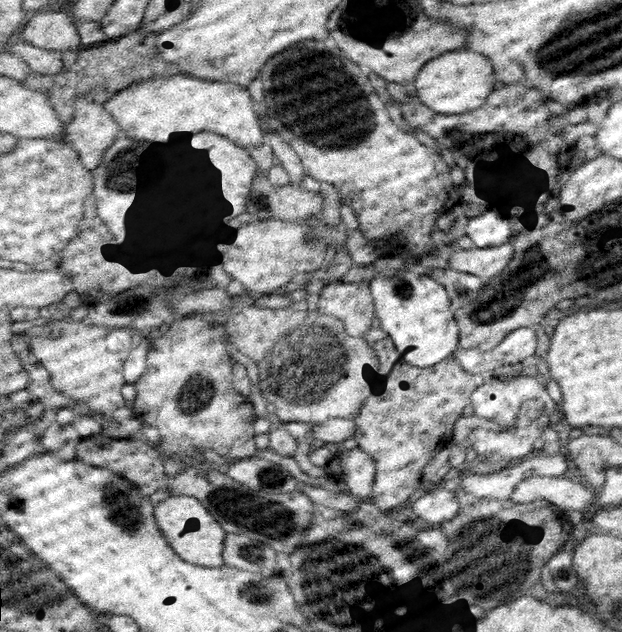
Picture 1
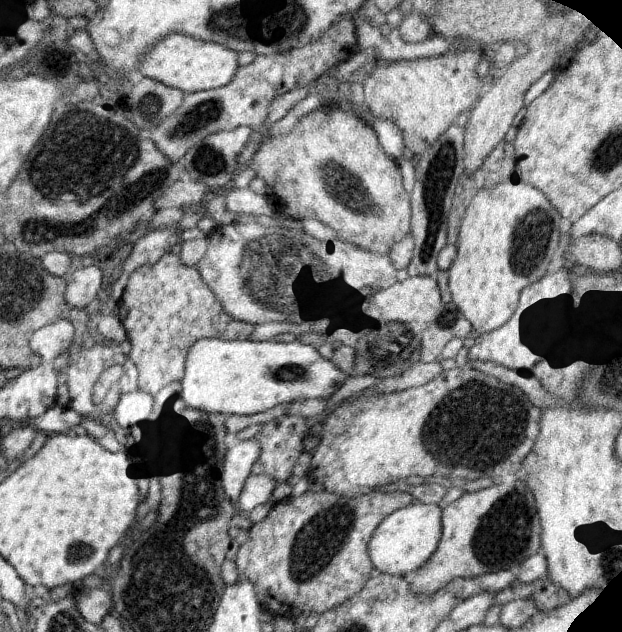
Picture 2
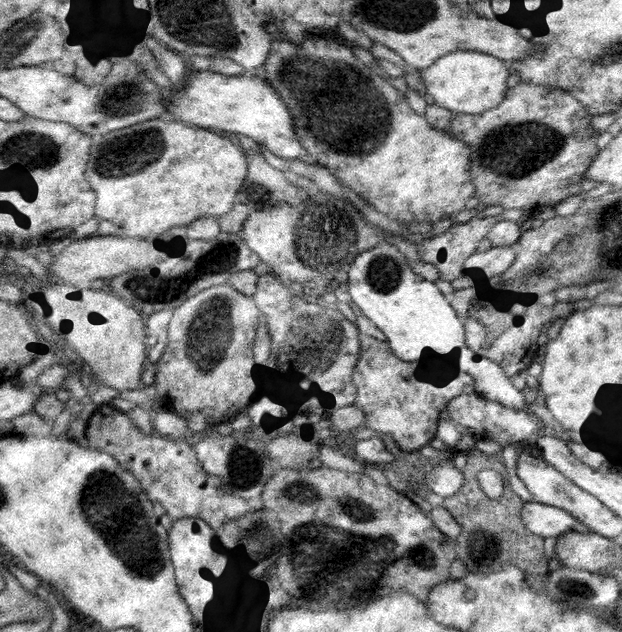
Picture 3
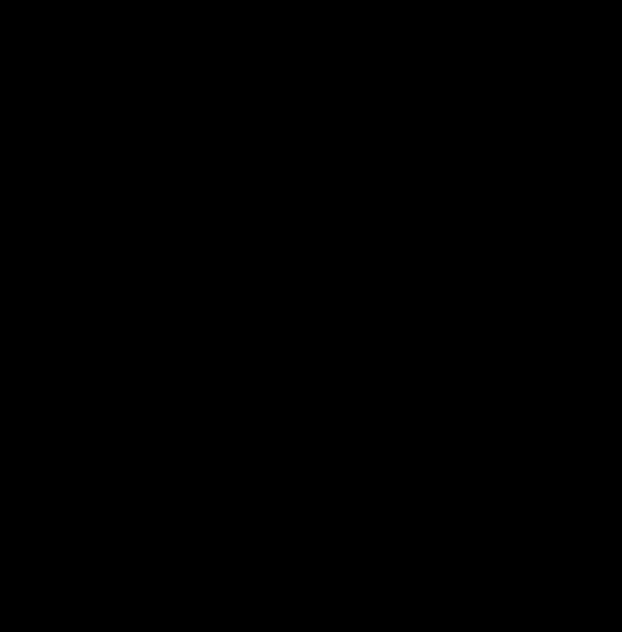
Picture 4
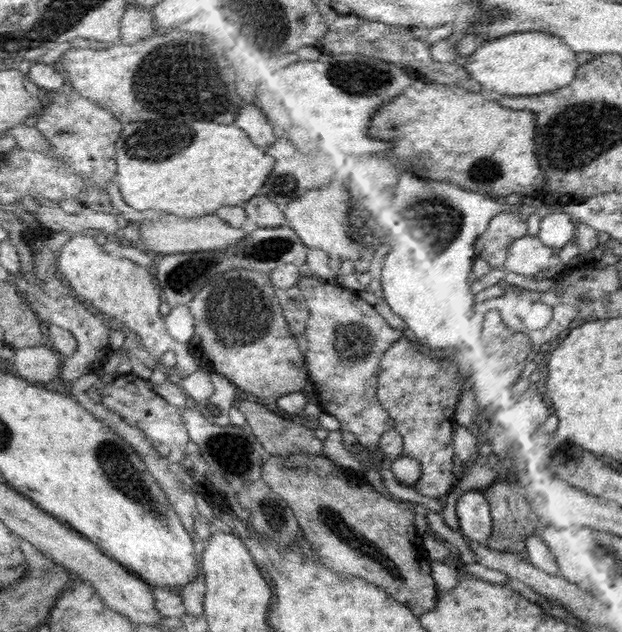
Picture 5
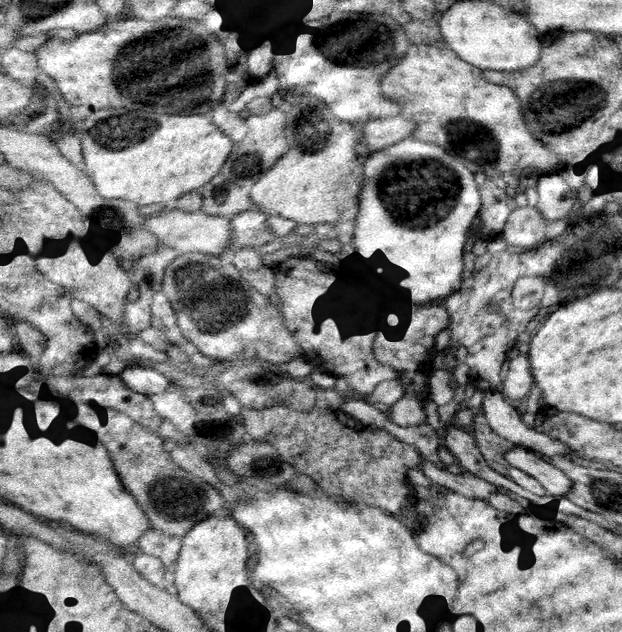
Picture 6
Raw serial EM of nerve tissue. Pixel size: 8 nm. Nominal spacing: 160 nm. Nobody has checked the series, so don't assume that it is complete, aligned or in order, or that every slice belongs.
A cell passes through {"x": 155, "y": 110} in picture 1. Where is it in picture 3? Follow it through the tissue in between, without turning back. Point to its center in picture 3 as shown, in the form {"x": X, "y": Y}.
{"x": 248, "y": 106}

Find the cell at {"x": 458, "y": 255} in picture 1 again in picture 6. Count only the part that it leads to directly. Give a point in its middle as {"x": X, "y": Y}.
{"x": 526, "y": 228}

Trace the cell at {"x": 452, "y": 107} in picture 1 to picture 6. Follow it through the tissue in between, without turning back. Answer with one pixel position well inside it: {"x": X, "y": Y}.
{"x": 490, "y": 35}

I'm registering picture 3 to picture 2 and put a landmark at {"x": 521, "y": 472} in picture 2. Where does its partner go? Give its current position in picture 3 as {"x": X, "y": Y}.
{"x": 328, "y": 29}

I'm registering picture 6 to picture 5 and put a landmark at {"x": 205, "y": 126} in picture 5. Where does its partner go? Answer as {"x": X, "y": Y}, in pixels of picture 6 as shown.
{"x": 177, "y": 116}

